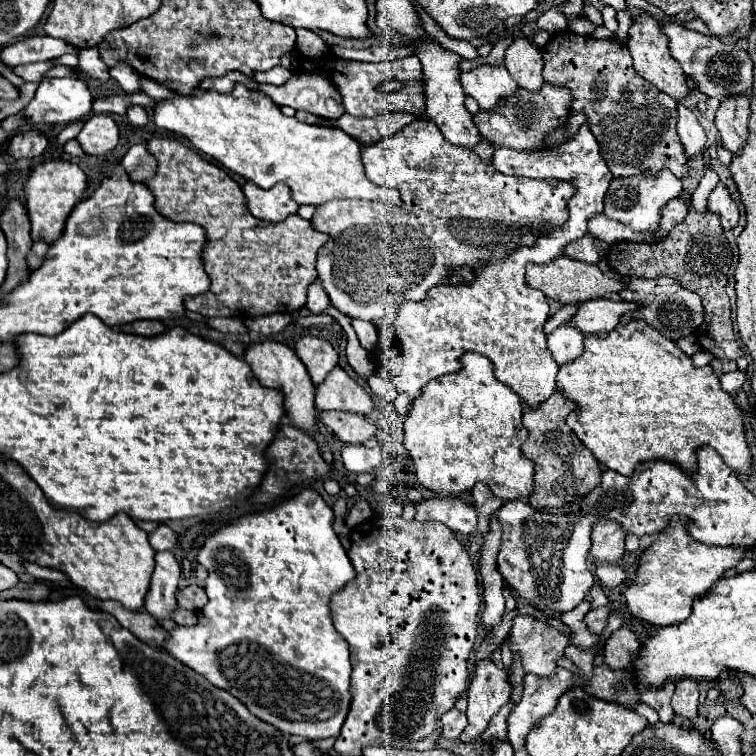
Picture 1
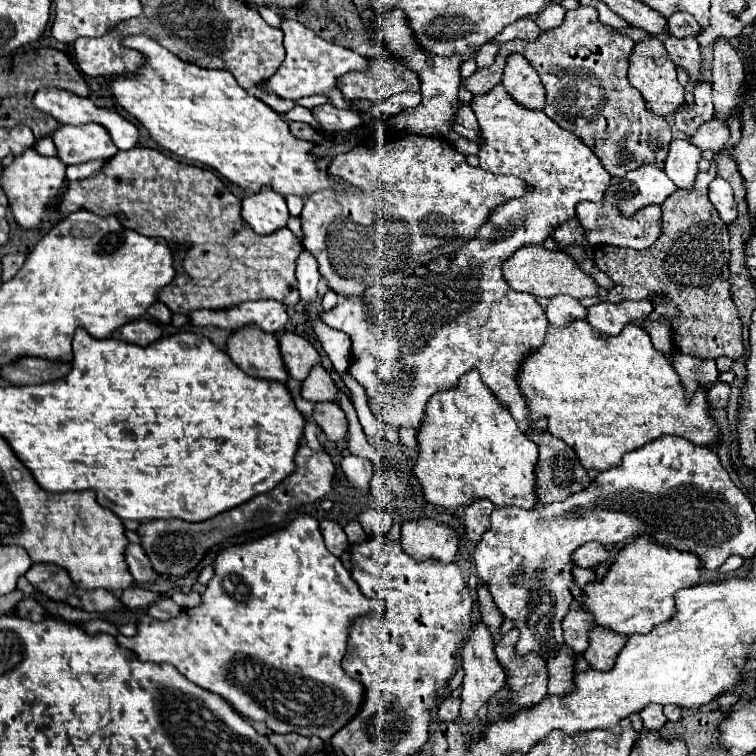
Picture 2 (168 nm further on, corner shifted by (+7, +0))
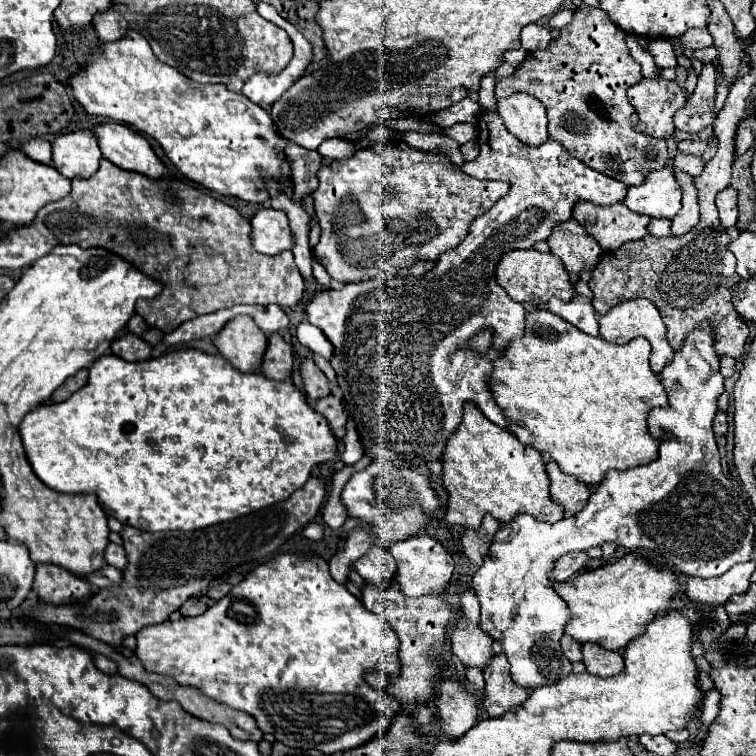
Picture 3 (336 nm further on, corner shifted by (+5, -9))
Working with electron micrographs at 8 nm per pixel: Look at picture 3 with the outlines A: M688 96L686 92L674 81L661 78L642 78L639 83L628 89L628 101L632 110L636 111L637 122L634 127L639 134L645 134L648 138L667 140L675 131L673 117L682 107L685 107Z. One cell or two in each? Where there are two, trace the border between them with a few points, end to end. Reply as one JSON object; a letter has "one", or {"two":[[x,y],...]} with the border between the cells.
{"A":"one"}

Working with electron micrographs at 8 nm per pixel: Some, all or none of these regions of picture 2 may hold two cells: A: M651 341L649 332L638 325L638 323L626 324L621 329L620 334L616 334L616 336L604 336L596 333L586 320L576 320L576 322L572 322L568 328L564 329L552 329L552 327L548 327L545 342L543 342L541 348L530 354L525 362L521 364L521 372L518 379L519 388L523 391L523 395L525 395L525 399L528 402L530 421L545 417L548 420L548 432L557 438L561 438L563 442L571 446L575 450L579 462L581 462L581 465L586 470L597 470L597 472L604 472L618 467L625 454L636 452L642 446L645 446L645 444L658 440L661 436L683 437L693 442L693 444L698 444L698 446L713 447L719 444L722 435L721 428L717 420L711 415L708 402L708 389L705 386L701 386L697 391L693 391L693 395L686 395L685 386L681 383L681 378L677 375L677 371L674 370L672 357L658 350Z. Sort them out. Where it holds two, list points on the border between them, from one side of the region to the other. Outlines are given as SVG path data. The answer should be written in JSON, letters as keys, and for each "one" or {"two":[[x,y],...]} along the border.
{"A":"one"}

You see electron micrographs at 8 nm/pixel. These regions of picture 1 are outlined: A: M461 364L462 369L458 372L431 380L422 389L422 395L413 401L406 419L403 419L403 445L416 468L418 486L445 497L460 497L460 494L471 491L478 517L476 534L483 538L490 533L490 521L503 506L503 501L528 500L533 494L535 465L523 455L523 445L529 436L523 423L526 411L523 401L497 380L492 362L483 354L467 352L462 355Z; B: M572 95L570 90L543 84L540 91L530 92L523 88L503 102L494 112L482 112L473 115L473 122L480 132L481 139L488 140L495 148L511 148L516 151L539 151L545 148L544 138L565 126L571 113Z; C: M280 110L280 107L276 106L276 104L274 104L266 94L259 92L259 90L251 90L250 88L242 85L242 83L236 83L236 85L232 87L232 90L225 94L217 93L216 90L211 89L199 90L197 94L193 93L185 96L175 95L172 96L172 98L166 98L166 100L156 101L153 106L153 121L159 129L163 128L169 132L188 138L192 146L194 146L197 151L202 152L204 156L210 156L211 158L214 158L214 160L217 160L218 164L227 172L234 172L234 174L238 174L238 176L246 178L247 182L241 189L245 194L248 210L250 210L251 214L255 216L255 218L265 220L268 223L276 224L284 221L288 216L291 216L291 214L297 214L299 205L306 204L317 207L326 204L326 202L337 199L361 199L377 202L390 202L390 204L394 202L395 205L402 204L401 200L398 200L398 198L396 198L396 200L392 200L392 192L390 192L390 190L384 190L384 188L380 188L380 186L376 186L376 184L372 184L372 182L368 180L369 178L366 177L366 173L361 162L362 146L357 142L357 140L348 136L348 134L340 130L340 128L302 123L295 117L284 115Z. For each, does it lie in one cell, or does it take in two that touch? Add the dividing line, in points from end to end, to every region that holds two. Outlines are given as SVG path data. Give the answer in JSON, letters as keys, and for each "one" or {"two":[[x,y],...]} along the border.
{"A":{"two":[[471,490],[477,482],[482,482],[503,500]]},"B":"one","C":{"two":[[247,181],[251,180],[263,188],[282,182],[289,189],[291,197],[299,204]]}}

